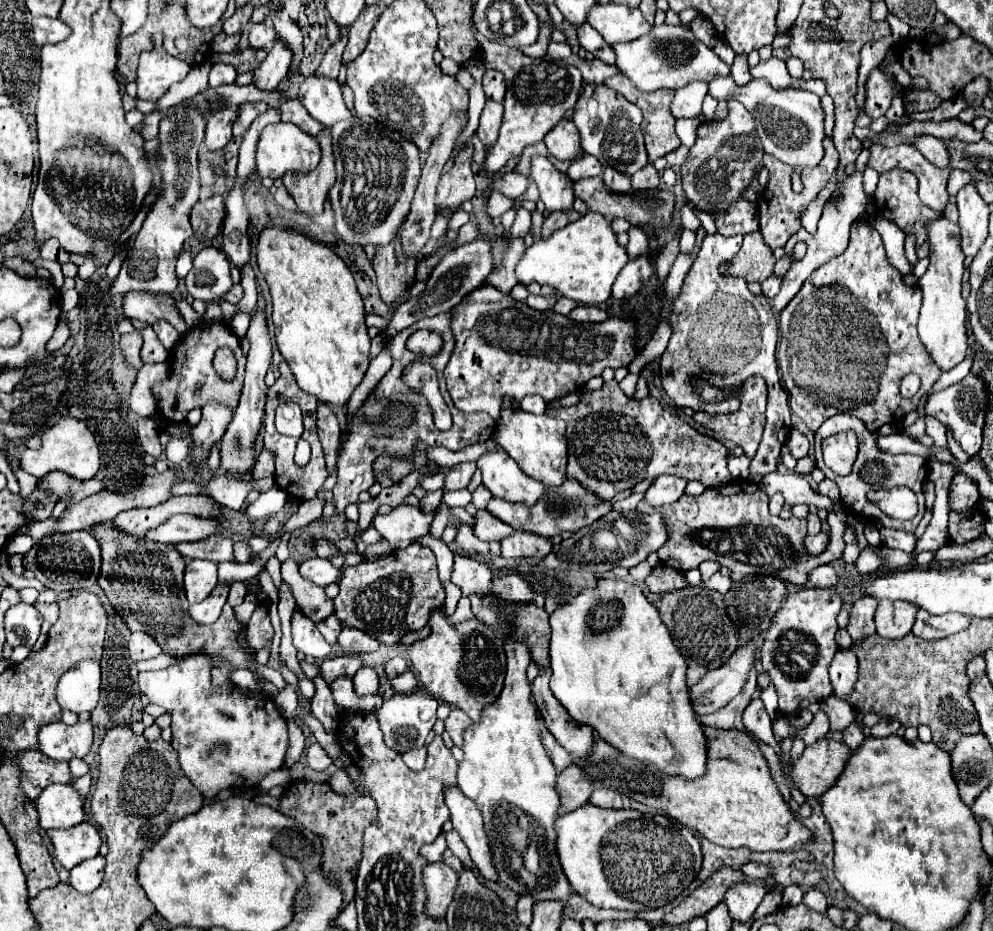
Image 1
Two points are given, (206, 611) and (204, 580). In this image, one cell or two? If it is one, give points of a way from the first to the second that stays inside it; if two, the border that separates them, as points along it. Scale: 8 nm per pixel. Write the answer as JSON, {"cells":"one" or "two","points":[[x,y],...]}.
{"cells":"two","points":[[190,605],[201,603],[206,597],[208,597],[208,595],[214,590],[214,587],[216,587],[216,585],[219,582]]}

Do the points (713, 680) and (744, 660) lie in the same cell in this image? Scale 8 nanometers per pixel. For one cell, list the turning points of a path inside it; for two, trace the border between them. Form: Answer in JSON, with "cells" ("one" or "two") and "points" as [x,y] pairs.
{"cells":"one","points":[[734,676]]}

